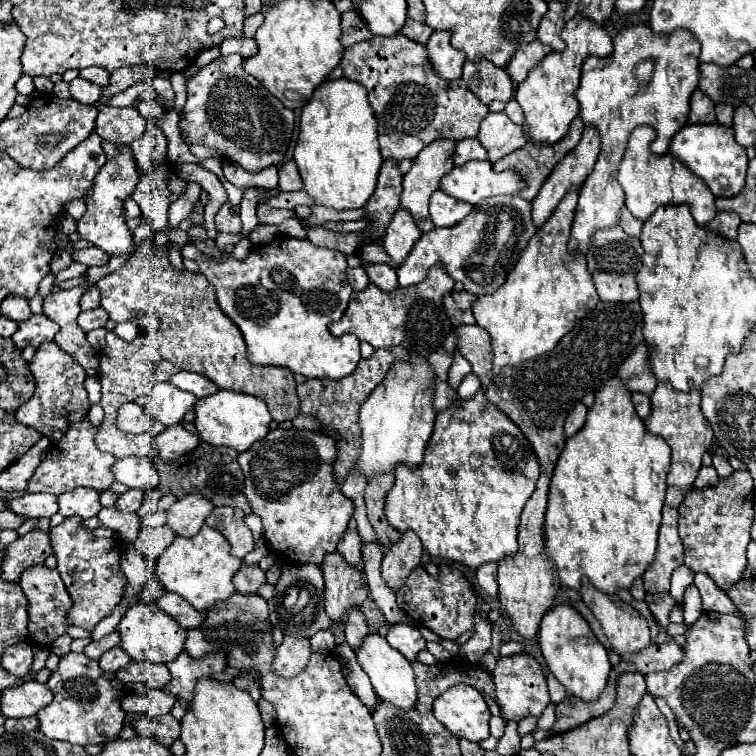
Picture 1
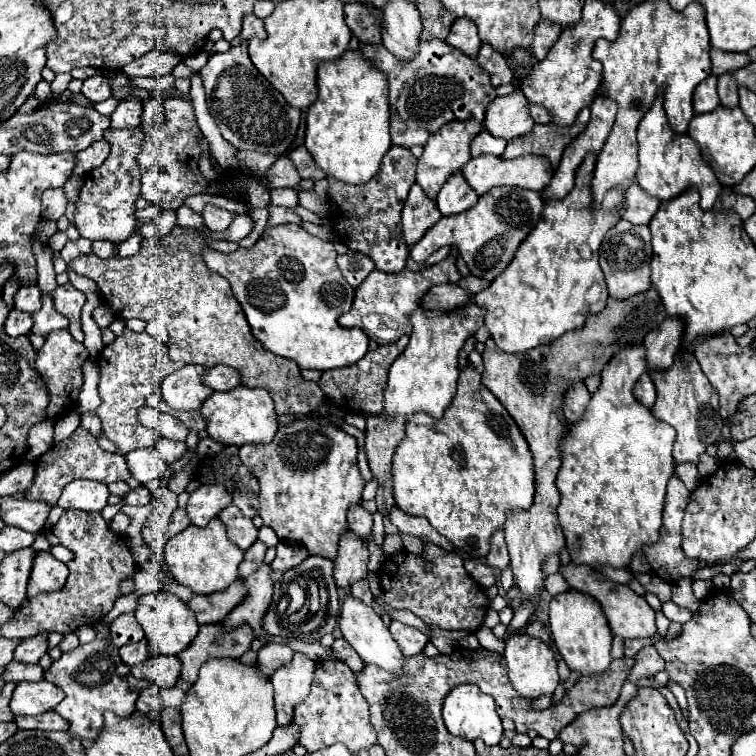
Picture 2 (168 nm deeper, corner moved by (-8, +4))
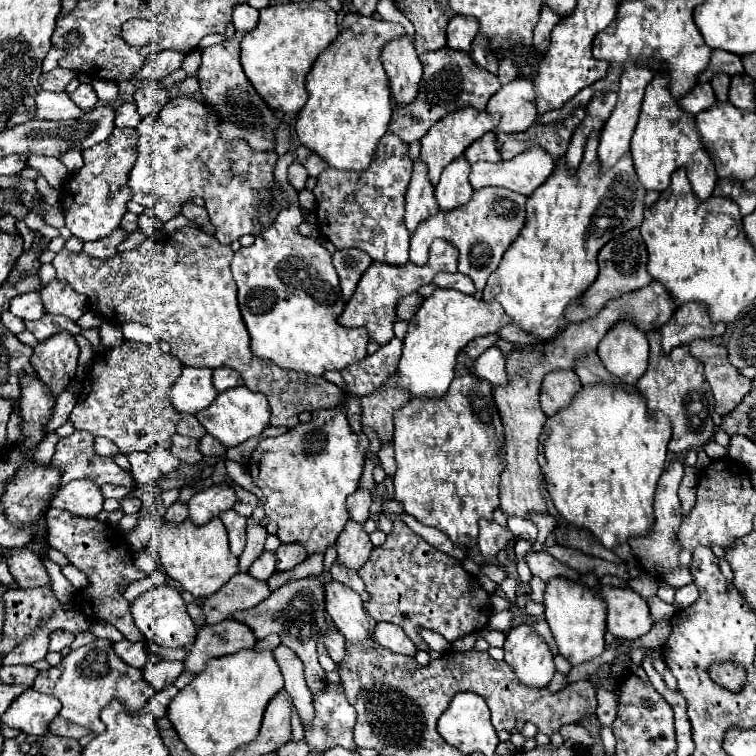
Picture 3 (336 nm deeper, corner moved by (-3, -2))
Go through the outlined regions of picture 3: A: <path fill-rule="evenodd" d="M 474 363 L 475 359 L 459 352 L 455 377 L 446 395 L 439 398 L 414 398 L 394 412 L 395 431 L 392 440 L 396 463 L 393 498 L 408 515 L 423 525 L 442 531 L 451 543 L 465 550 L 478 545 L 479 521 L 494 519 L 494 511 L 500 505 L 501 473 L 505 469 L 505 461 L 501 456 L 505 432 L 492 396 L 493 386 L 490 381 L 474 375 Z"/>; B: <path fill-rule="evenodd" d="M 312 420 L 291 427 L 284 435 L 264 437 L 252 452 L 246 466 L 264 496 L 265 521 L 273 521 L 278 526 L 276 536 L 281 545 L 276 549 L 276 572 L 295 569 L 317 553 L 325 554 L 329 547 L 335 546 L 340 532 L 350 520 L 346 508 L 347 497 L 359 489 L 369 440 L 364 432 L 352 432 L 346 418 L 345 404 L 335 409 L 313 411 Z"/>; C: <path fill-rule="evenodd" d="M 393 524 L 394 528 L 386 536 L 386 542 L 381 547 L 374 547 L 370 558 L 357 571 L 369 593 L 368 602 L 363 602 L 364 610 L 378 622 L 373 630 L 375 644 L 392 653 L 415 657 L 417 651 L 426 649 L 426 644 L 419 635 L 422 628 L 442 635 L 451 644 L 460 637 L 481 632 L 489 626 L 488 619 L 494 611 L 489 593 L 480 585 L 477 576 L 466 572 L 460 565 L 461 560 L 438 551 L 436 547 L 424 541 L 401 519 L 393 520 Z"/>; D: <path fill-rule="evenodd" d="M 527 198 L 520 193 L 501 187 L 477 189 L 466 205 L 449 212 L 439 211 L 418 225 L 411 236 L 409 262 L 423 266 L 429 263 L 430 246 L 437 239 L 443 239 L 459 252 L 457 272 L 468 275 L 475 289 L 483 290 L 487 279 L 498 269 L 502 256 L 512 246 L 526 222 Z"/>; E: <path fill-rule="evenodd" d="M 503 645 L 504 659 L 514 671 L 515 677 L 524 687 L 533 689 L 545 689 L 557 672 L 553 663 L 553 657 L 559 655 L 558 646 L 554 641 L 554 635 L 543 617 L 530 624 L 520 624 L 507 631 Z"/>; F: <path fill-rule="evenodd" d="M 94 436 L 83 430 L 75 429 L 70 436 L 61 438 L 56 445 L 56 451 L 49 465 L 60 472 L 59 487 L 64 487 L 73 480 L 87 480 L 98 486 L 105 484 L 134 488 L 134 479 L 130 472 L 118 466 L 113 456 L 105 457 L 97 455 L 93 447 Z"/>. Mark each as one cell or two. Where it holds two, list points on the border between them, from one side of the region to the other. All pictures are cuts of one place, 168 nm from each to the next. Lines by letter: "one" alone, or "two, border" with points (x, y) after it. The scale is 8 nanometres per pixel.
A: one
B: two, border (281, 544), (298, 542), (308, 555)
C: two, border (378, 622), (387, 621), (397, 624), (419, 649)
D: one
E: two, border (532, 625), (547, 644), (553, 656)
F: one

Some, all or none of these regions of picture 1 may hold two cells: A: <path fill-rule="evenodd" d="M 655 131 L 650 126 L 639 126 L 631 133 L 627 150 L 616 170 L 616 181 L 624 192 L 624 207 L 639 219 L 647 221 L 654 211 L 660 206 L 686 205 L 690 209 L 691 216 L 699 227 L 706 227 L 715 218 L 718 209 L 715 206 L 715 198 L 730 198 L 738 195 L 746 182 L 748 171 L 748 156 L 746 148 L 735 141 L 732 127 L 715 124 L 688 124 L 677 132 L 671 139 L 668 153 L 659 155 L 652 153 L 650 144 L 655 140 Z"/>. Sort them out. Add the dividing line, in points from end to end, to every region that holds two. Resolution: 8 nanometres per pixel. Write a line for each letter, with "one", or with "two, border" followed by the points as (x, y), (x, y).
A: two, border (668, 152), (699, 177), (715, 197)

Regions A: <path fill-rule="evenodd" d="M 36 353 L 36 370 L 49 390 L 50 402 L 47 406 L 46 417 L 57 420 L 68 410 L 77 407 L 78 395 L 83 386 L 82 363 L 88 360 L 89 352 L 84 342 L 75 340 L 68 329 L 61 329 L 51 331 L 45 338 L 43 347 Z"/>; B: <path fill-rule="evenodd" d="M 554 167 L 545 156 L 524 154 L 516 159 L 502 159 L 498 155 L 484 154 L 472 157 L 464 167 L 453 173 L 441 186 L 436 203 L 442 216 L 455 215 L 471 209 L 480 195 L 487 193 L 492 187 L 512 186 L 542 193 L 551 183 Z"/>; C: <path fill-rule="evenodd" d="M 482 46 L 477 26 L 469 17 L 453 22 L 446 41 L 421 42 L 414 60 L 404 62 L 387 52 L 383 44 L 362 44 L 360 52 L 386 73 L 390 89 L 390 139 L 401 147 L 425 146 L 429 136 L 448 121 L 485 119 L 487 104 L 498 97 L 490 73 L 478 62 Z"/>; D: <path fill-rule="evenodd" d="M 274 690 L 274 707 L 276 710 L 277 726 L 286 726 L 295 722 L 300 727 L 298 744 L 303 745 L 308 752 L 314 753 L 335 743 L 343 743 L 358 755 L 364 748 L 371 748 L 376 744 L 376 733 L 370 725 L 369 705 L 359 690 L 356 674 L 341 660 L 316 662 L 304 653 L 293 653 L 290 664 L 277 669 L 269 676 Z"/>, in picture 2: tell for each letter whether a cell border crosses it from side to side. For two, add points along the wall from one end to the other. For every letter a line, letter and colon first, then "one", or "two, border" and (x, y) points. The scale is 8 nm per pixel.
A: one
B: two, border (461, 170), (461, 174), (466, 182), (479, 195)
C: two, border (445, 42), (458, 48), (464, 54), (477, 58)
D: two, border (316, 664), (307, 696), (294, 709), (293, 721)

